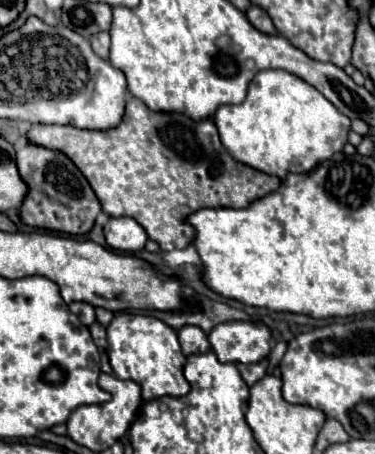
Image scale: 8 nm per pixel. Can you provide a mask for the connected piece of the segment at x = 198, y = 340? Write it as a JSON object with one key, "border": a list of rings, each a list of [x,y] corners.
{"border":[[[183,327],[179,331],[179,343],[181,343],[181,351],[183,355],[193,355],[193,353],[205,353],[209,351],[209,341],[207,335],[199,329],[199,327]]]}

